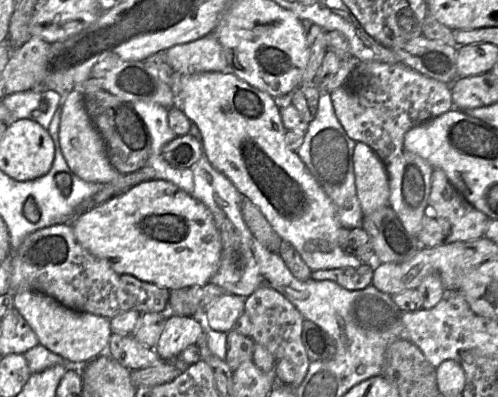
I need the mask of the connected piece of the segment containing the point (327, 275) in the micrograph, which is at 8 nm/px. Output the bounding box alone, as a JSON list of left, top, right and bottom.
[311,263,373,290]

